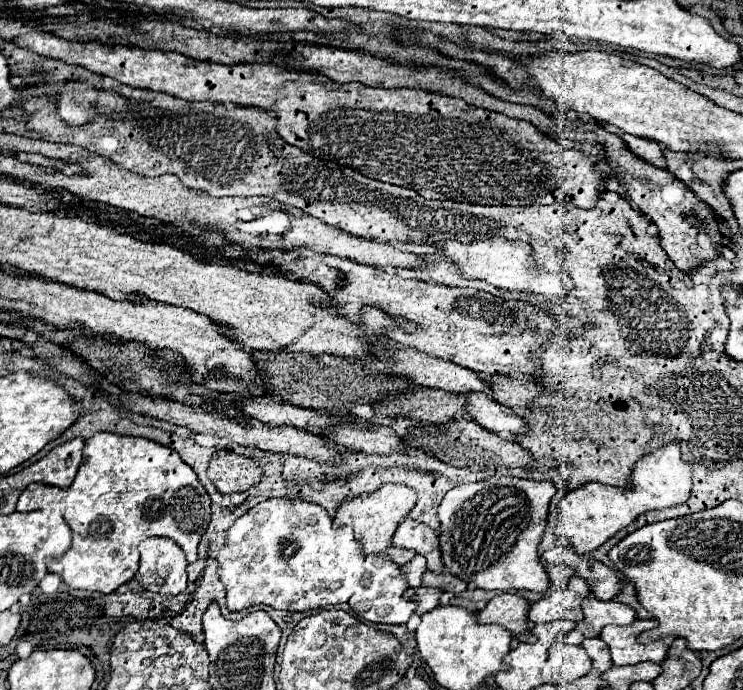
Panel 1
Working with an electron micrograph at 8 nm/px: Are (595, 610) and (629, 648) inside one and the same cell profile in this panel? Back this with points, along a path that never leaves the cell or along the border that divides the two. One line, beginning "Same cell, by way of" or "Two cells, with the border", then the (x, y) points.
Two cells, with the border (599, 636), (601, 634), (601, 631), (603, 630), (603, 627), (606, 627), (607, 625), (629, 625), (629, 623), (634, 623), (636, 619)

